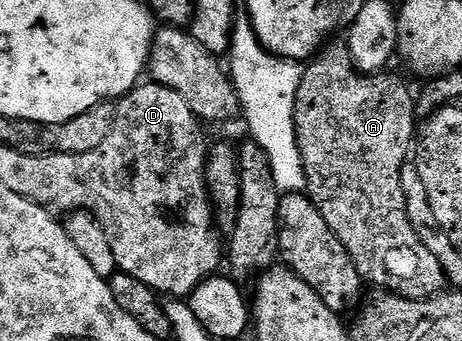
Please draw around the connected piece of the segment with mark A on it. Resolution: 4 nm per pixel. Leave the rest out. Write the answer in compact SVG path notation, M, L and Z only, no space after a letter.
M340 56L313 59L307 65L309 68L303 69L300 85L296 88L292 122L296 128L296 148L300 151L300 163L304 168L307 195L320 211L324 225L360 275L361 281L368 283L369 280L380 287L377 289L387 290L407 300L430 300L443 289L440 287L444 284L444 274L436 261L420 256L415 242L404 229L406 220L398 199L402 167L400 100L387 75L357 74L351 63Z

